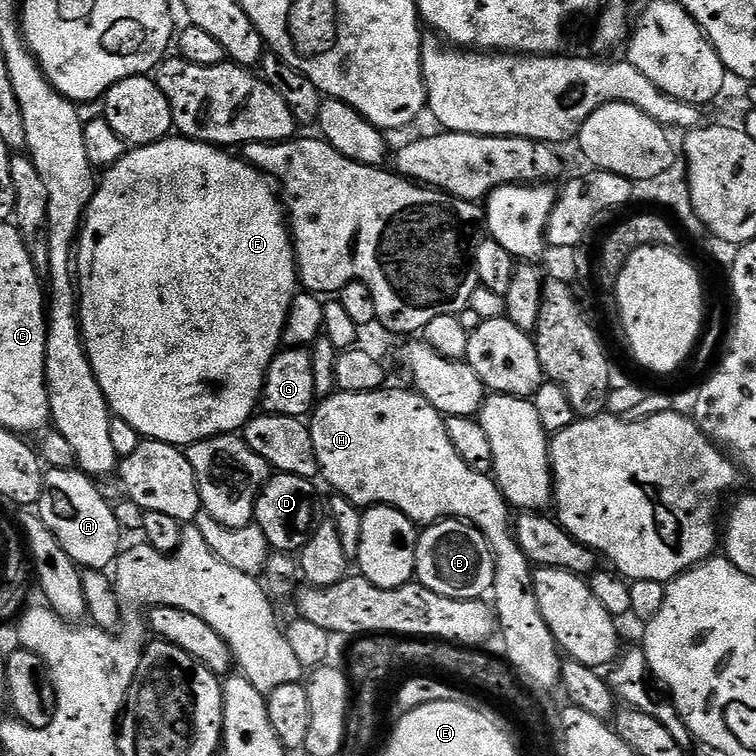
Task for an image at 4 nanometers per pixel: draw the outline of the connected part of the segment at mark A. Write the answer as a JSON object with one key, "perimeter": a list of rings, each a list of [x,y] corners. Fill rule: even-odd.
{"perimeter":[[[48,468],[44,474],[44,492],[40,496],[40,520],[58,538],[62,550],[81,569],[108,568],[115,565],[121,551],[120,520],[108,500],[96,489],[97,481],[76,468]]]}

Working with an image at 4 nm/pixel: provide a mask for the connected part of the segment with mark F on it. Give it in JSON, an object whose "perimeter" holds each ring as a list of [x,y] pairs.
{"perimeter":[[[173,134],[164,140],[154,142],[150,146],[141,148],[133,147],[121,158],[113,168],[107,169],[99,177],[96,192],[92,195],[92,201],[88,207],[87,214],[84,215],[84,222],[80,229],[80,239],[78,247],[74,253],[74,267],[78,273],[78,291],[80,294],[80,330],[84,334],[84,349],[88,351],[88,357],[92,363],[94,374],[98,378],[98,386],[106,398],[108,407],[115,419],[130,422],[134,430],[140,433],[141,437],[177,446],[187,446],[199,440],[208,440],[212,436],[227,436],[236,434],[243,429],[244,425],[257,415],[261,407],[260,396],[264,393],[264,379],[268,373],[270,362],[275,358],[276,353],[281,351],[284,338],[284,327],[288,321],[288,311],[292,305],[298,291],[298,273],[296,271],[296,249],[292,243],[292,233],[290,225],[286,219],[286,209],[274,187],[273,181],[265,176],[260,169],[249,164],[247,160],[239,155],[231,156],[231,151],[214,144],[203,144],[197,140],[187,140],[182,135]]]}

